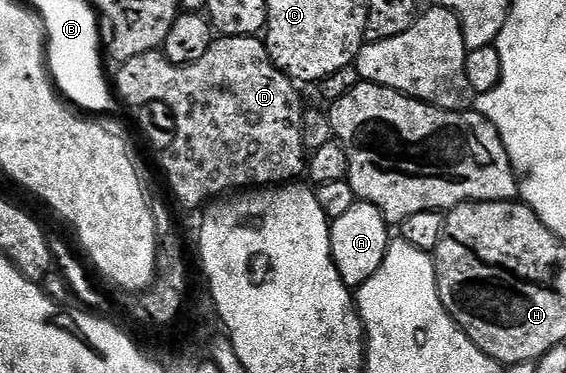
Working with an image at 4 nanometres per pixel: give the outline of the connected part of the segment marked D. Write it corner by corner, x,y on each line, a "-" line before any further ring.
219,37
200,60
187,66
172,64
165,54
155,52
132,56
132,60
121,63
117,70
122,82
150,82
149,97
163,102
176,120
176,140
161,155
162,170
170,181
171,192
184,205
205,207
211,200
231,192
290,184
301,179
298,178
301,174
303,177
308,151
302,135
304,105
298,95
299,87
293,78
276,68
261,37

